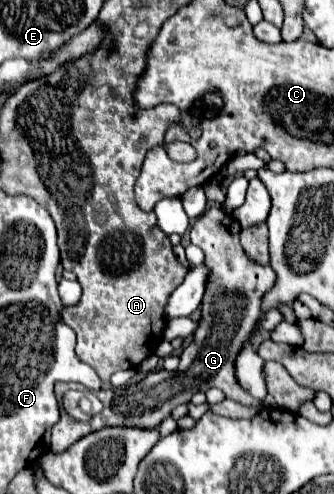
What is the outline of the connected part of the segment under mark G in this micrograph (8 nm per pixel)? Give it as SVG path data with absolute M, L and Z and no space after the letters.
M213 206L205 214L201 214L191 228L191 242L197 244L205 252L205 264L211 268L209 284L203 296L203 314L199 320L199 328L195 330L191 342L181 352L181 362L175 372L155 370L149 372L141 382L133 386L123 386L117 390L107 388L99 390L99 398L103 402L101 414L95 414L89 422L77 422L63 408L63 394L69 390L65 382L55 384L55 396L59 402L61 418L53 426L51 434L51 452L63 452L79 438L97 432L107 426L123 426L123 428L155 428L159 426L169 412L185 402L191 402L191 396L197 392L209 390L211 386L221 388L227 398L257 408L261 400L251 396L235 376L235 358L241 352L245 340L257 326L259 320L259 304L263 294L267 294L275 284L275 270L271 266L259 266L247 260L241 244L239 244L239 224L221 208Z

